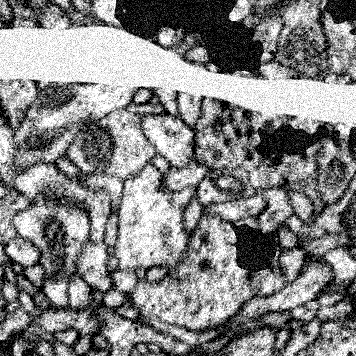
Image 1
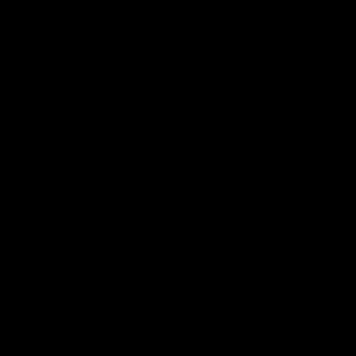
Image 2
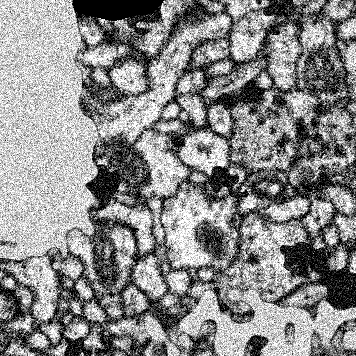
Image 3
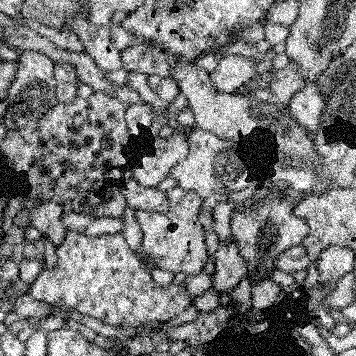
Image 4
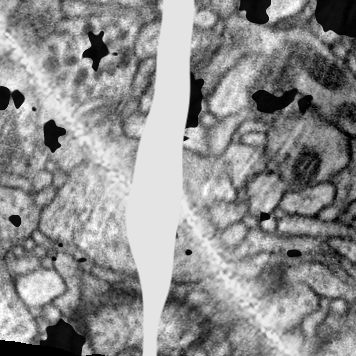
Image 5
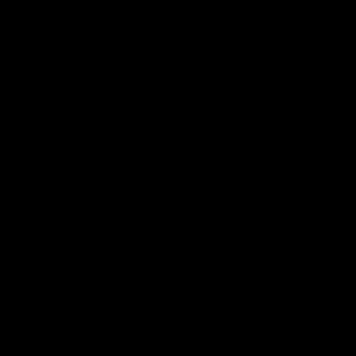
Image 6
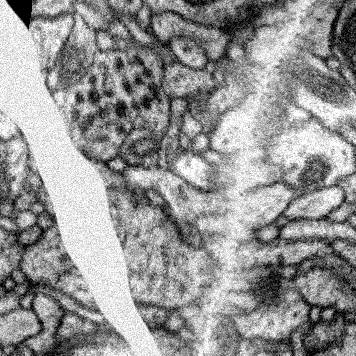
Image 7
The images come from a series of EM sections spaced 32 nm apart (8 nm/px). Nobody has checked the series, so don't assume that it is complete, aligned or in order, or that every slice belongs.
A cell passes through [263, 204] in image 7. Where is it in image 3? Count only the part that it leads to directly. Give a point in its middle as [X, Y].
[145, 276]

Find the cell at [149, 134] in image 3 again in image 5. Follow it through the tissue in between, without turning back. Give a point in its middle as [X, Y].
[263, 85]

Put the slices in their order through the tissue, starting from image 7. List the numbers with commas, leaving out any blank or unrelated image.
7, 5, 4, 1, 3

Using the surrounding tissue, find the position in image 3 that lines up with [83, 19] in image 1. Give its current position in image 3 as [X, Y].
[98, 88]

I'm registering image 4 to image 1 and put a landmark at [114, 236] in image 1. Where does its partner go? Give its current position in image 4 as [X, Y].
[205, 244]

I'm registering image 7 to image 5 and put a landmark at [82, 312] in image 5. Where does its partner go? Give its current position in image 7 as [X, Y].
[55, 351]

